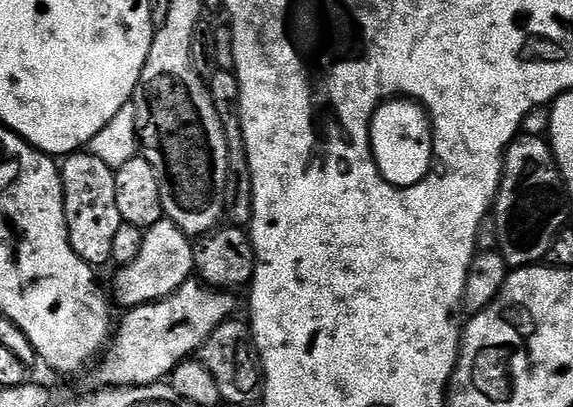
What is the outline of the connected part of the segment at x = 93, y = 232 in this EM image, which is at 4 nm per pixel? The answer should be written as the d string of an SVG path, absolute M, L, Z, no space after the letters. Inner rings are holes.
M86 149L65 156L60 163L62 200L64 201L66 228L70 244L74 252L95 269L101 269L105 263L111 262L112 240L116 237L116 232L120 230L120 225L123 222L120 217L120 209L116 205L116 177L114 173L115 168L104 165L104 161L100 161L100 157L91 155Z

